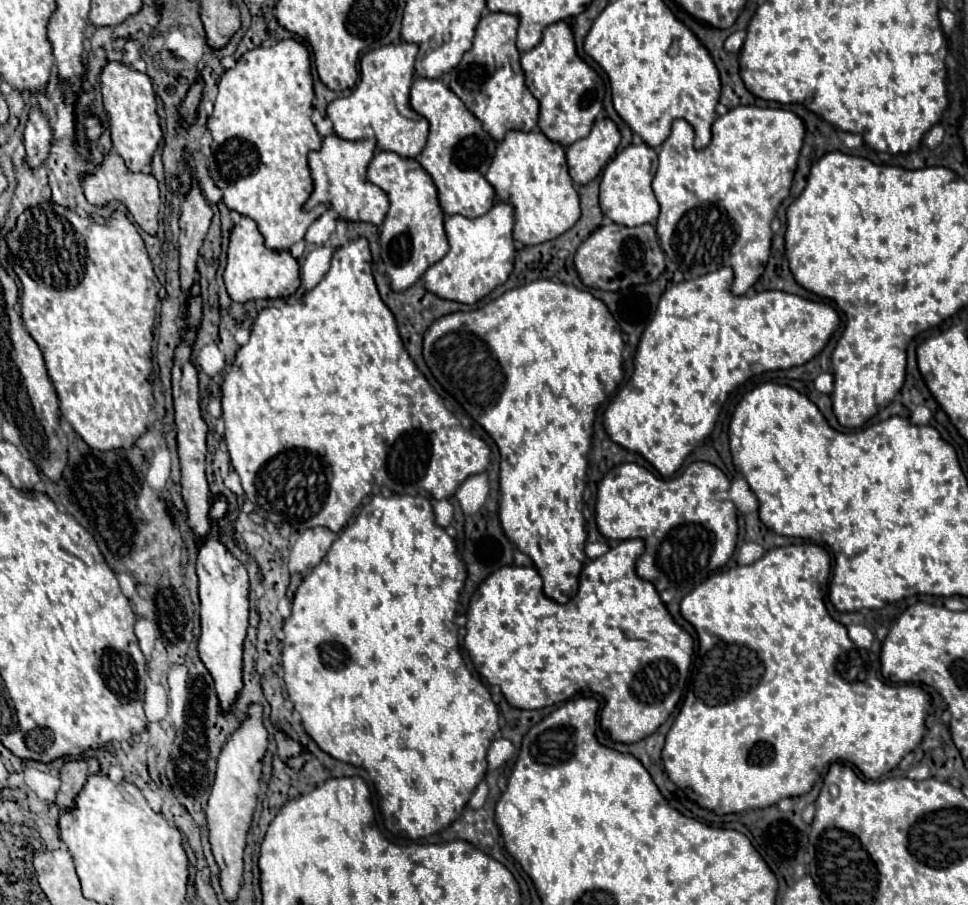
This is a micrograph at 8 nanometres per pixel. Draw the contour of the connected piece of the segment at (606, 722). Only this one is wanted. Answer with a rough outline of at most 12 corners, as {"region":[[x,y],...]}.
{"region":[[642,540],[556,604],[490,574],[464,648],[506,702],[590,692],[632,744],[668,720],[692,638],[636,576]]}

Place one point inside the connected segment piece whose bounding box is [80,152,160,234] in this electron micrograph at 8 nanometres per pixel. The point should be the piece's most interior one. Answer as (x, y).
(139, 192)

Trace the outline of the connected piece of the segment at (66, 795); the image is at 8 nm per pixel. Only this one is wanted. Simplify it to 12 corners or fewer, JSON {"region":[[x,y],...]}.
{"region":[[96,758],[64,762],[58,810],[72,808],[86,778],[100,770]]}

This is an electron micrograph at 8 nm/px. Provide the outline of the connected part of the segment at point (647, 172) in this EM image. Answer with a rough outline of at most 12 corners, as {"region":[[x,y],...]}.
{"region":[[630,144],[604,168],[602,214],[652,224],[656,152]]}

